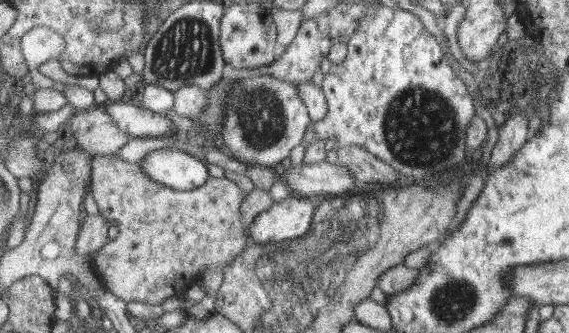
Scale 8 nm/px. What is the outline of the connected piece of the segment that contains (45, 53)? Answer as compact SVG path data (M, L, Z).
M37 26L24 35L22 50L32 67L40 67L42 63L57 60L66 49L66 39L58 31L47 26Z

